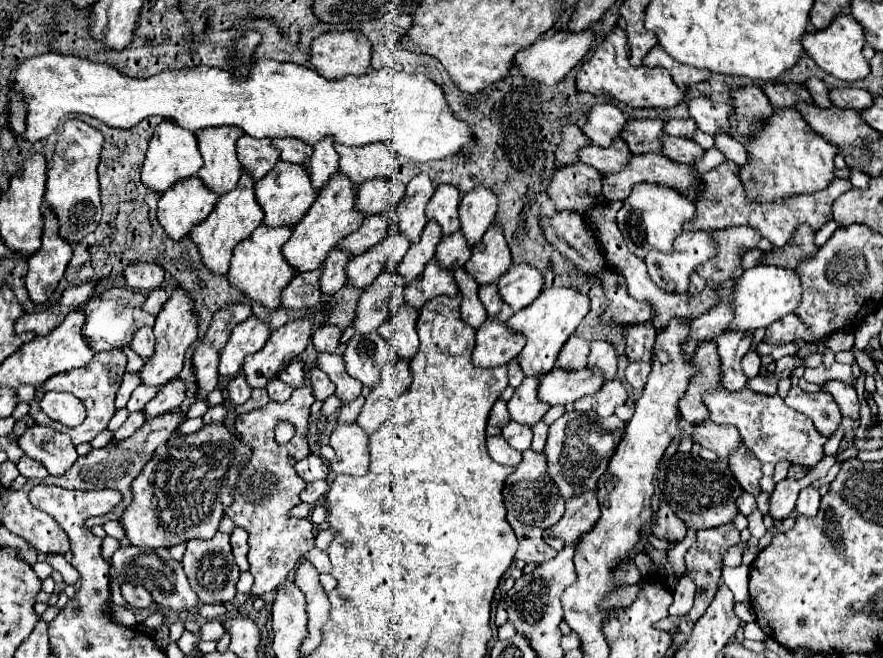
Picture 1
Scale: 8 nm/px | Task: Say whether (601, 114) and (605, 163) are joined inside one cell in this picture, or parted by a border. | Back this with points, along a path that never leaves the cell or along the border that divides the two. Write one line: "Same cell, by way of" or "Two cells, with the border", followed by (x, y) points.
Two cells, with the border (591, 144), (608, 148), (610, 145), (612, 145), (616, 137), (621, 136)

